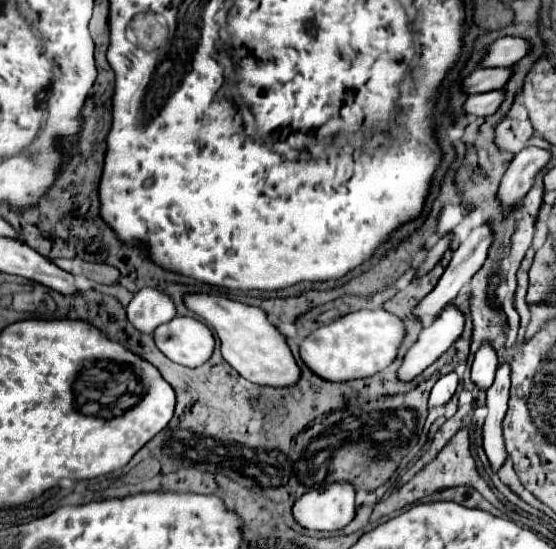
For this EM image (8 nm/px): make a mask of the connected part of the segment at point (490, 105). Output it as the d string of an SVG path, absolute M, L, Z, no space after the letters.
M501 91L471 95L463 103L463 111L469 113L469 115L475 115L475 117L487 117L487 115L493 115L499 109L501 99L503 99Z

